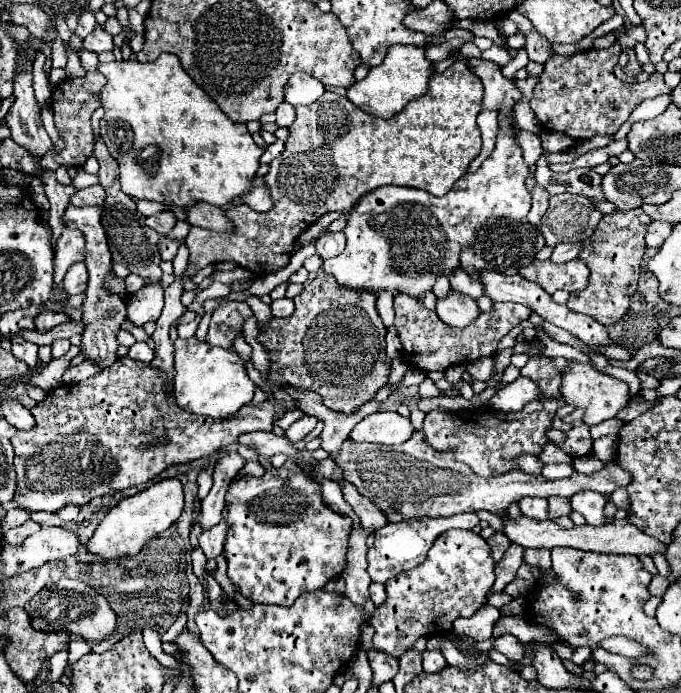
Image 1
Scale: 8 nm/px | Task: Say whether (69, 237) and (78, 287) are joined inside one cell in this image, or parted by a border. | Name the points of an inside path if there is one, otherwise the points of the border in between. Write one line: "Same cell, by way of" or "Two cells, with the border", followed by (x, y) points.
Two cells, with the border (60, 288), (63, 283), (65, 274), (67, 273), (67, 270), (70, 269), (72, 265), (75, 265), (75, 262), (85, 261)

